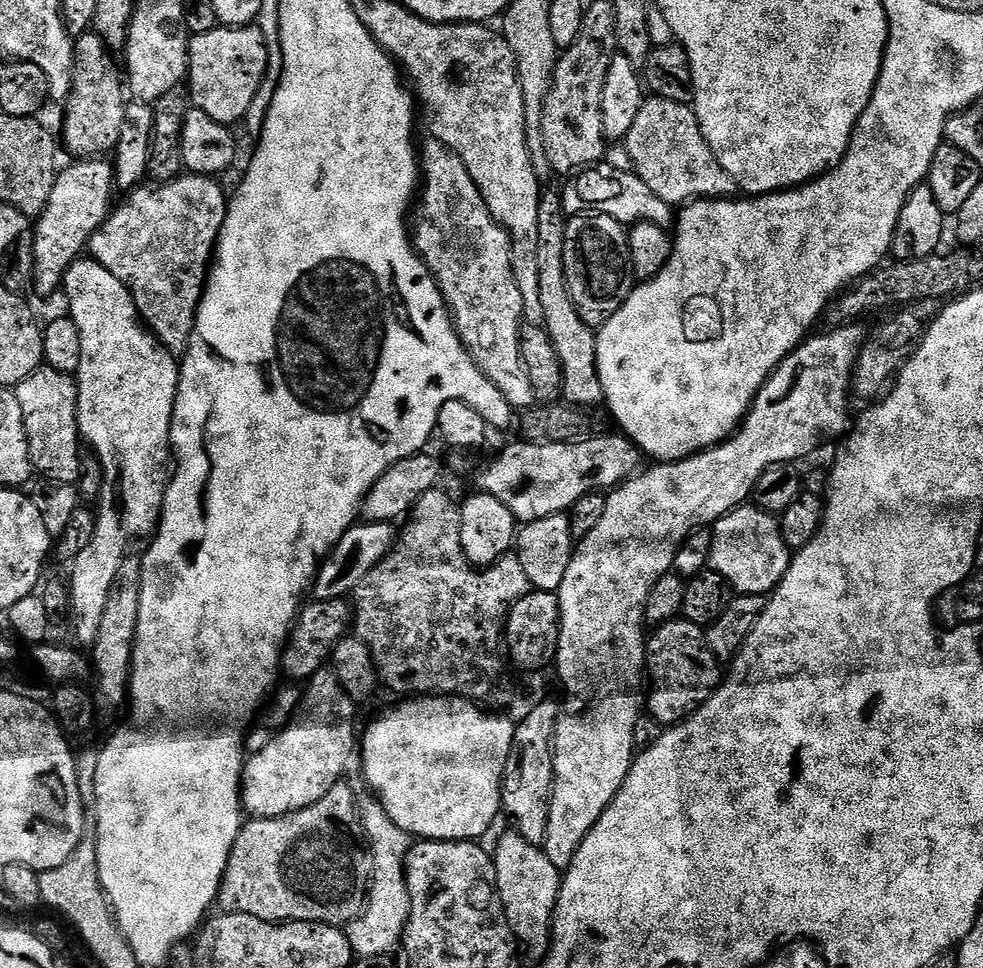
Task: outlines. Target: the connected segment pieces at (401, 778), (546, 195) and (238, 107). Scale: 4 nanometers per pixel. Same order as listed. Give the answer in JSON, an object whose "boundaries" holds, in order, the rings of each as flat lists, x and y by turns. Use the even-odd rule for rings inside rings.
{"boundaries":[[[418,696,404,698,399,702,401,704,397,708,382,713,365,732,363,729,362,759,368,784,376,793,376,797,382,802,386,814,390,814,390,818,394,818,394,822,409,836,420,840,479,841,481,839,479,836,487,834,488,827,496,820,496,815,499,817,502,812,500,807,500,785,504,783,504,767,512,753,516,724,513,721,508,721,504,714,493,714,481,705,472,703,471,700,464,700,461,696]],[[541,191,538,202,538,302,542,302,542,326,550,334,550,342,554,342,554,350,558,350,558,362,562,362,563,399,577,408,592,410,595,404,604,404,604,391,598,374,596,332,576,309,568,289,570,277,564,267,564,251,569,219,561,193]],[[218,26,189,39,186,84,192,87,190,100,195,107,206,110,214,122,229,126,236,126,239,120,241,123,262,86,267,69,266,38,262,38,262,30,258,26]]]}

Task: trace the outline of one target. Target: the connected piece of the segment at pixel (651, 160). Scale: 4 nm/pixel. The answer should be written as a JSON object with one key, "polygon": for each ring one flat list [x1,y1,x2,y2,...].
{"polygon":[[649,95,630,126,630,134,622,144,628,148,637,176,662,198,662,202,683,206,693,200,728,198,733,195,734,181,722,170,714,150,706,142,698,126,695,111,682,102]]}

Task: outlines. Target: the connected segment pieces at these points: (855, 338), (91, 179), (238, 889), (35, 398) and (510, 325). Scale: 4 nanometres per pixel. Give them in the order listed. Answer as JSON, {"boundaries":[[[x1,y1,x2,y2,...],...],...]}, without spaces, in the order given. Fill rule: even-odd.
{"boundaries":[[[859,323,854,324,842,324,836,327,833,327,831,330,832,332,824,332,821,336,816,336,817,334,812,334,805,339,804,343,800,345,799,348,796,349,795,352,791,352,788,357,781,364,777,366,774,371,770,374,770,378,767,382,762,386,760,393,756,395,754,398,754,402,752,403,751,408,748,409,748,413,744,415,744,421,740,423,740,427,737,431,733,432,728,439,723,440,722,443,714,445,712,448,707,448,705,452,696,452,693,456,688,456,684,460,669,460,667,462,656,462,653,463,651,466,653,468,645,467,643,470,637,471,635,474,628,477,627,480,623,480,617,488,611,489,607,493,606,496,606,511,602,513,602,518,598,521,598,526,595,530,590,530,590,534,586,534,586,538,582,541,579,541,578,547,572,553,572,561,570,562,570,567,566,569,566,578,562,578,562,586,559,590,559,598,560,598,560,641,558,642,558,646,556,647,556,658,554,661,554,669,556,668,556,672,560,675,560,684,564,687,564,700,562,699,562,703,560,704,560,716,556,720,556,729,554,730,554,738,552,739,552,765,554,766,554,774,556,775,555,778,552,779,552,801,550,802,550,814,548,815,548,825,546,826,546,838,544,839,544,843,542,845,544,849,544,853,546,854,546,858,550,858,550,862,554,862,554,866,561,870,567,870,570,866,570,862,574,858,574,854,578,850,578,846,582,846,582,842,586,838,586,834,590,834,590,830,593,826,598,822,598,818,602,818,602,814,605,810,610,806,610,802,615,796,618,794,618,790,622,785,624,785,624,779,628,777,628,771,632,768,632,762,634,759,634,749,636,748,635,738,634,738,634,730,635,730,635,723,638,722,642,715,642,685,645,683,646,680,646,631,644,632,644,628,646,629,646,621,644,619,644,607,646,606,646,598,650,598,650,590,654,590,654,582,658,582,658,578,662,578,666,573,672,571,672,563,674,562,674,558,678,554,678,550,682,545,684,545,684,539,691,532,696,531,698,528,707,528,709,526,715,525,716,521,722,519,726,514,730,514,733,512,734,509,747,505,752,498,752,491,754,490,754,486,758,482,758,478,762,478,762,474,765,472,767,468,770,466,774,466,775,464,790,464,793,462,800,462,800,459,803,456,808,456,811,454,815,448,820,448,823,446,827,440,832,440,837,436,837,438,843,437,845,435,846,429,849,427,850,424,850,416,848,420,848,396,850,397,850,393,852,392,852,372,856,369,856,359,860,356,860,349,864,347,866,343,866,332,863,332,860,329,861,325]],[[80,158,72,163,76,164,57,175,54,190,50,190,50,202,34,224,35,291,52,292,63,285,68,268,81,259,80,251,89,247,93,234,104,225,114,208,113,165,104,158]],[[341,782,312,808,278,818,252,818,241,827,220,883,218,908,221,913,250,914,271,924,318,922,344,928,363,914,371,883,372,849,356,816,354,794,346,782]],[[41,366,37,372,30,374,22,383,15,385,14,391,18,398,18,406,22,406,22,418,26,426,26,438,30,446,32,467,40,472,45,481,54,484,75,485,80,478,80,464,82,457,82,441,78,426,78,404,80,389,73,377,66,372,59,372,47,366]],[[428,138,425,141,422,144,423,188,410,216,412,246,439,284,444,303,452,313,452,323,464,347,472,355,472,361,484,371,484,376,490,378,490,382,494,382,494,386,498,386,498,390,502,390,506,402,510,402,514,410,527,410,537,403,537,398,520,353,524,307,522,290,518,290,512,269,512,238,490,214,478,186,474,186,474,178,470,178,470,170,462,166,462,158,458,158,458,154,451,152,438,140]]]}

